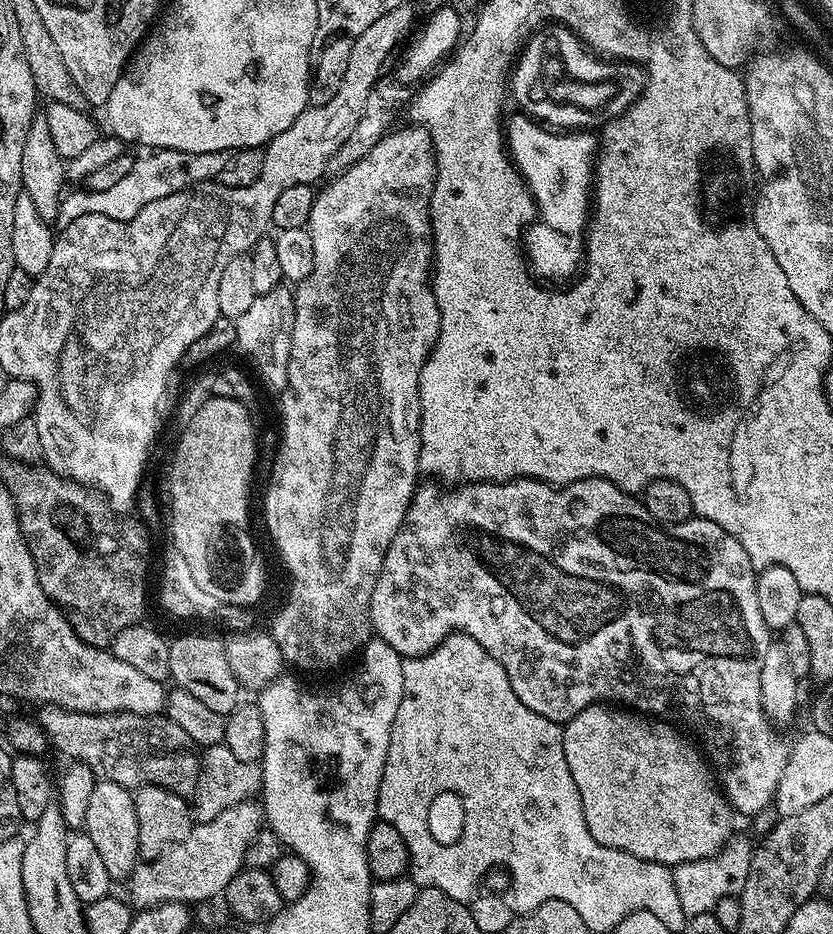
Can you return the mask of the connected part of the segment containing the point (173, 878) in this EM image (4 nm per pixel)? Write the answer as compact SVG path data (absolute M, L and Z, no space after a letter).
M255 799L230 806L230 810L222 810L218 818L205 824L193 823L190 834L165 850L158 860L137 863L126 884L127 899L137 909L156 908L159 904L195 906L199 900L212 900L215 896L217 899L225 886L245 867L246 850L264 823L263 807Z

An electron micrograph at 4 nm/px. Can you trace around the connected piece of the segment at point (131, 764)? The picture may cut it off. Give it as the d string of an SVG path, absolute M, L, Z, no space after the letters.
M53 704L39 709L38 723L49 745L69 761L90 766L102 780L118 782L129 790L162 786L174 794L190 798L198 786L200 756L191 738L163 714L143 716L129 712L86 714Z

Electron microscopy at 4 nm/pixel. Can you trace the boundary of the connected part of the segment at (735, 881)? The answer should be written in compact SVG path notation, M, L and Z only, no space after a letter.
M733 834L714 855L675 865L672 868L672 881L678 890L678 902L682 902L685 917L712 912L718 902L727 896L739 897L741 890L746 886L746 874L750 874L753 851L753 841Z

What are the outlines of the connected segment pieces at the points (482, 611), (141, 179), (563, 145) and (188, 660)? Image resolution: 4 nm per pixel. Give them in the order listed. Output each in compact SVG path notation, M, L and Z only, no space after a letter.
M591 476L563 486L527 478L459 486L424 483L412 495L402 526L386 550L384 565L374 586L370 618L372 631L379 639L385 640L401 658L411 658L433 652L454 632L466 634L500 663L500 669L510 678L509 685L514 686L514 694L518 694L522 706L530 706L534 714L542 714L542 718L550 718L550 722L563 726L591 704L611 702L659 718L687 730L695 737L703 755L715 765L719 787L733 813L756 816L767 804L769 807L773 803L782 770L786 770L790 747L789 741L784 741L778 733L772 732L776 730L772 721L764 716L762 690L758 687L762 675L762 658L766 658L766 650L774 643L774 636L766 622L762 622L762 609L758 606L756 589L757 569L752 567L746 550L742 550L742 546L729 532L709 520L693 518L682 525L684 540L679 540L668 533L671 531L667 527L652 519L643 499L631 492L624 492L614 482L603 480L601 476Z
M162 148L144 155L148 156L141 160L133 159L130 174L126 174L126 178L119 180L116 185L110 186L110 190L69 191L60 201L59 223L66 225L74 218L82 218L86 214L102 214L115 220L133 220L142 210L142 206L150 206L150 202L158 202L158 198L166 198L166 194L174 194L178 190L189 188L191 184L199 184L202 180L216 180L226 162L230 162L232 152L194 154Z
M515 115L509 122L508 119L506 122L506 132L508 128L506 146L508 151L516 156L516 160L520 160L520 164L524 164L524 172L528 172L528 176L532 176L532 188L530 191L534 201L534 208L544 208L544 216L548 216L548 224L556 224L556 228L564 228L564 232L576 232L576 228L580 228L580 220L584 220L584 192L588 192L588 152L592 151L592 140L588 140L588 136L579 136L575 130L571 132L559 132L548 129L529 115Z
M180 636L169 643L168 649L171 683L194 694L209 710L218 710L218 714L228 717L241 703L242 689L234 678L234 670L230 670L224 646L223 639L215 640L212 636Z

